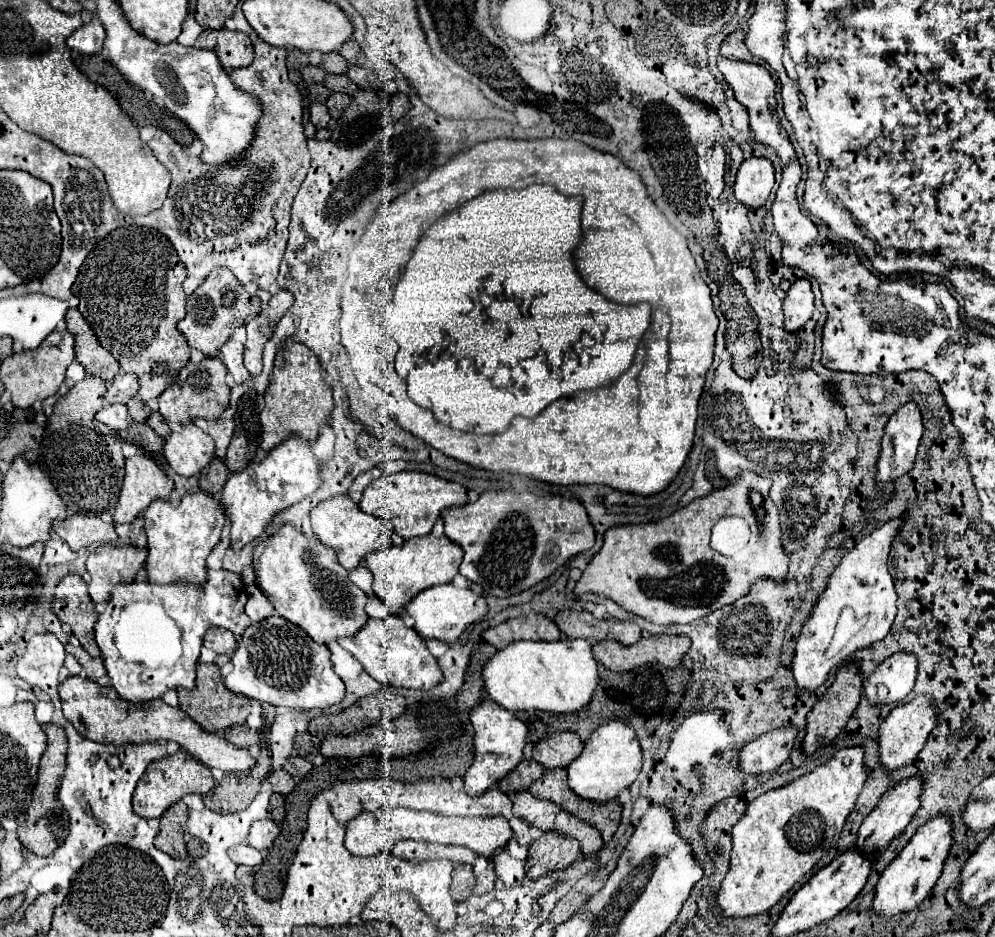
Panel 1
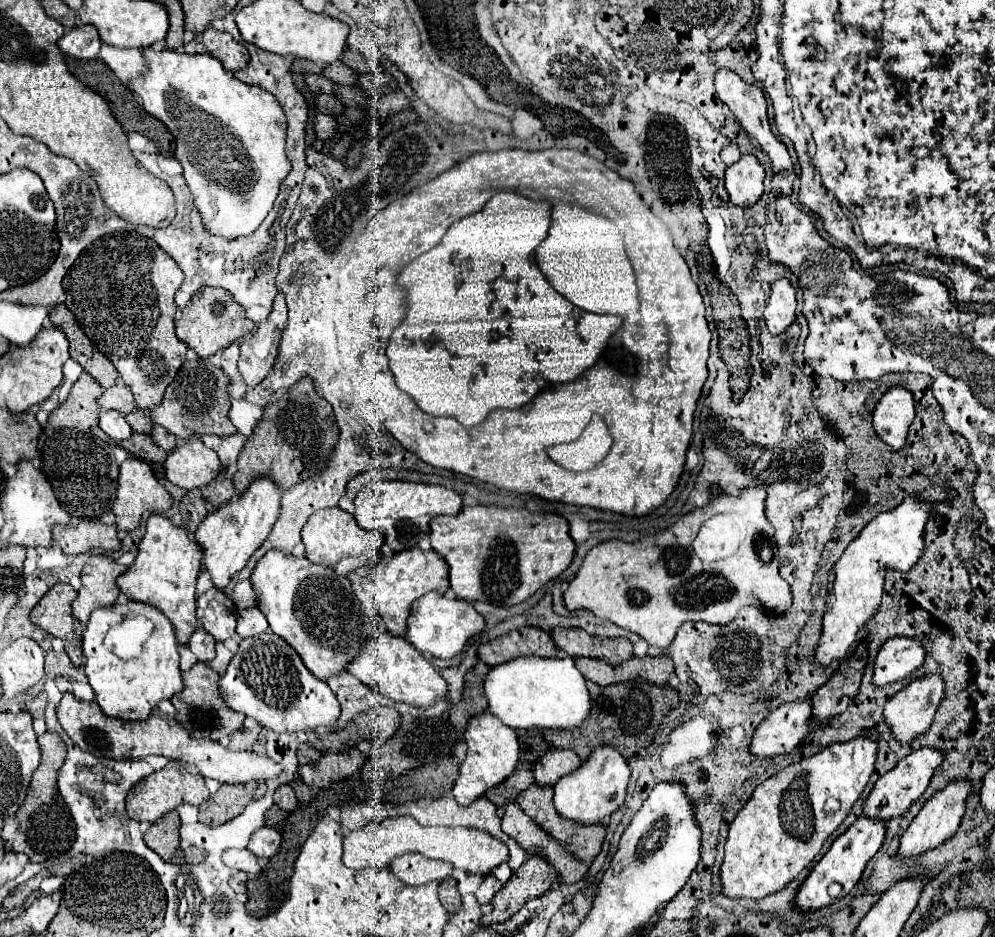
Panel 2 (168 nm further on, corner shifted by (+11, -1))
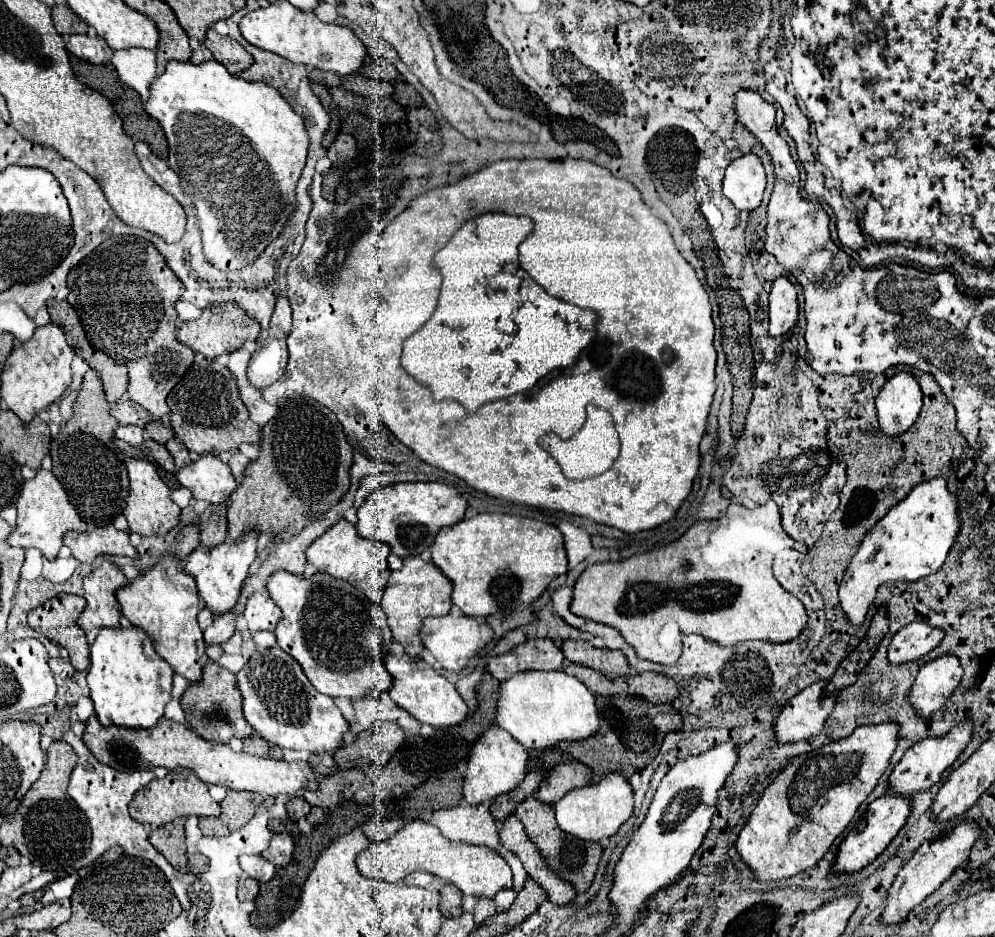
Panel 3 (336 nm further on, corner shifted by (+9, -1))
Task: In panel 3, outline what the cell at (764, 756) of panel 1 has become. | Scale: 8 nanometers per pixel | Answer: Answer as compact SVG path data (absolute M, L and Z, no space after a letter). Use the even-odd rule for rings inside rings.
M819 681L819 683L813 683L809 685L807 689L803 689L801 693L797 693L795 697L791 697L781 713L775 717L773 721L773 735L775 735L775 741L779 743L793 743L793 741L803 741L803 739L809 739L813 735L817 735L821 729L823 729L823 723L825 719L829 717L833 705L835 705L835 695L825 695L823 689L825 689L827 681Z

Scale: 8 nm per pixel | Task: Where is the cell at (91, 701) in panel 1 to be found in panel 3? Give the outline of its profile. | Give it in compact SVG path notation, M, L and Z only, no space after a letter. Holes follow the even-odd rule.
M95 715L85 721L83 743L87 749L101 761L119 771L135 771L135 769L151 769L155 765L163 765L167 769L187 767L195 771L195 775L205 783L227 785L235 791L265 793L265 795L289 795L295 797L301 789L315 789L315 775L307 761L283 761L269 757L253 757L251 763L247 753L235 753L229 745L213 743L201 739L193 729L183 723L175 723L171 719L161 717L153 729L123 729L123 727L103 727Z

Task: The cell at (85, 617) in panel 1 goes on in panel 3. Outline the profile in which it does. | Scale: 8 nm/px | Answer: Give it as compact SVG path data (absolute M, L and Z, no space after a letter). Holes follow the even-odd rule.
M59 595L55 599L49 599L45 601L43 605L35 607L29 611L29 625L39 631L41 635L45 635L47 639L51 639L53 643L59 643L61 647L67 649L69 653L69 659L71 659L71 665L77 669L77 671L85 671L87 665L89 665L89 643L87 643L87 637L85 637L85 631L81 627L77 627L77 617L81 615L85 607L85 599L79 597L79 595Z

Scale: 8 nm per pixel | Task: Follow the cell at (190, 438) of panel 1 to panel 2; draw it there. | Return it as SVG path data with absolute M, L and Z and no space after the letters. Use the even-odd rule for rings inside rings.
M199 437L187 439L175 451L171 451L165 461L167 479L187 491L207 487L221 471L223 465L217 453L205 447Z

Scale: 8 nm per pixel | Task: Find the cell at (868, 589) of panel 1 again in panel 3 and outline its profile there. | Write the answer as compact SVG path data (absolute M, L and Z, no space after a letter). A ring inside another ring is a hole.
M935 477L931 481L919 483L911 489L911 493L899 501L891 511L879 519L873 529L863 537L857 553L849 561L843 583L839 587L841 607L855 627L859 627L865 619L869 605L875 599L875 593L885 581L917 581L935 573L955 537L959 533L959 513L955 495L949 493L943 477Z

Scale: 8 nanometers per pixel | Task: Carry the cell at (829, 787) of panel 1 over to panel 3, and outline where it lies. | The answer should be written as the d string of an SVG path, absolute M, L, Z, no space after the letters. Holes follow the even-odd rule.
M895 723L859 727L853 735L793 757L761 795L735 847L757 881L779 883L811 869L845 831L859 805L877 785L897 747Z

